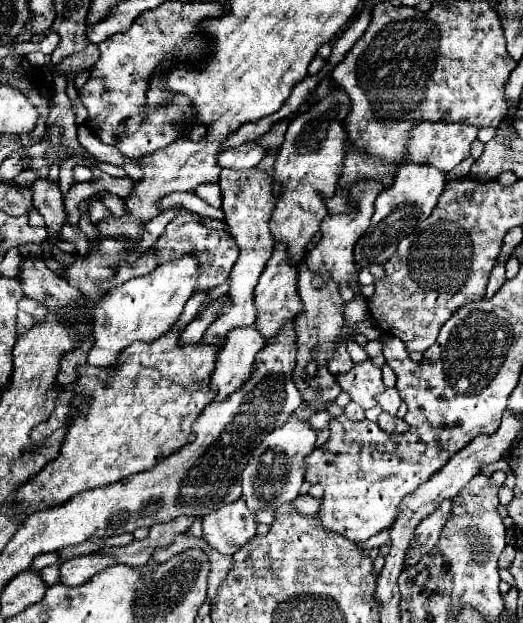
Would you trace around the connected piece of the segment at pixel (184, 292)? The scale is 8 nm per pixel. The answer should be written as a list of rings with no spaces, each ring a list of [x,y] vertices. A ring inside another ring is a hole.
[[[188,253],[174,261],[160,263],[152,273],[136,277],[118,285],[106,293],[102,307],[94,319],[94,345],[88,353],[88,363],[96,367],[110,367],[116,363],[118,351],[130,345],[132,341],[152,341],[158,335],[166,333],[180,317],[186,301],[196,289],[200,277],[200,263],[196,255]]]

